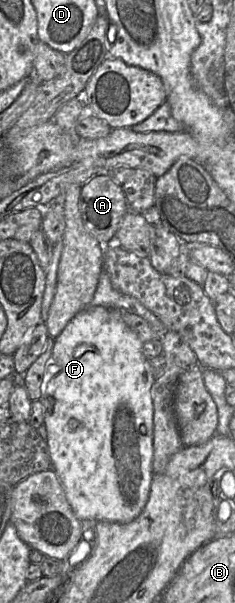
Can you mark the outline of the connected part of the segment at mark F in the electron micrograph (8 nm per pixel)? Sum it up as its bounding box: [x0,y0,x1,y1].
[41,306,154,523]

